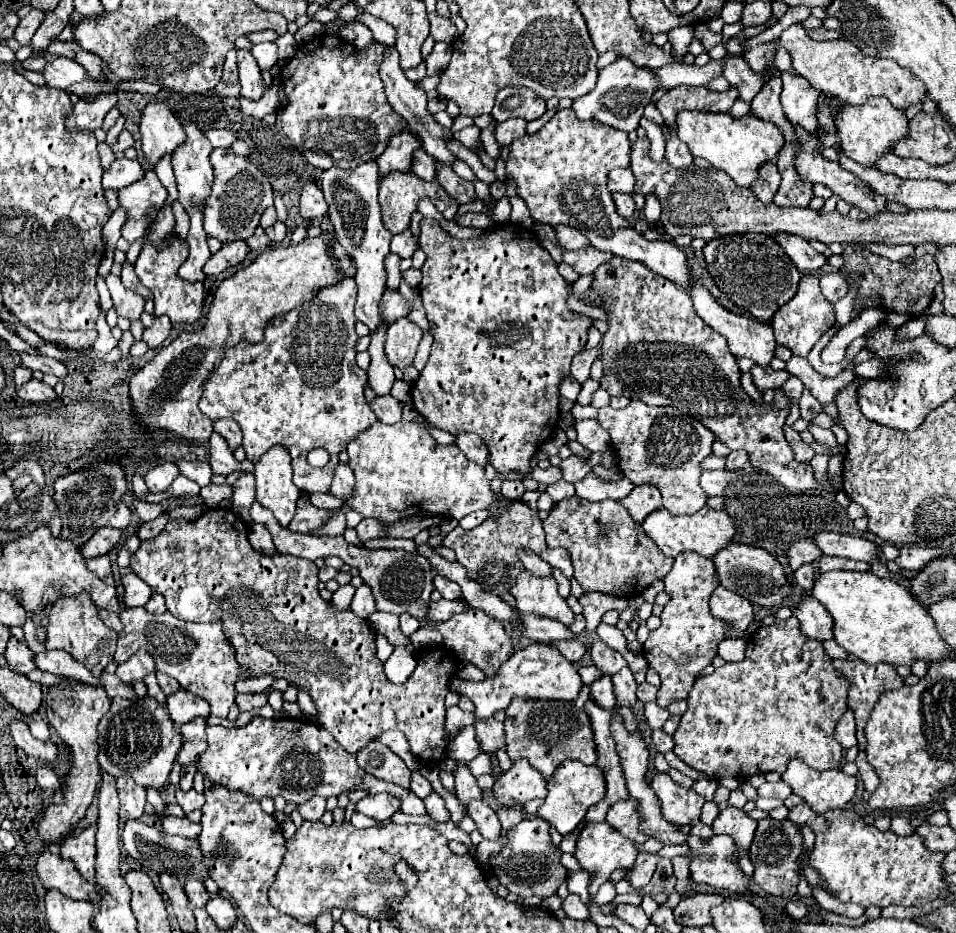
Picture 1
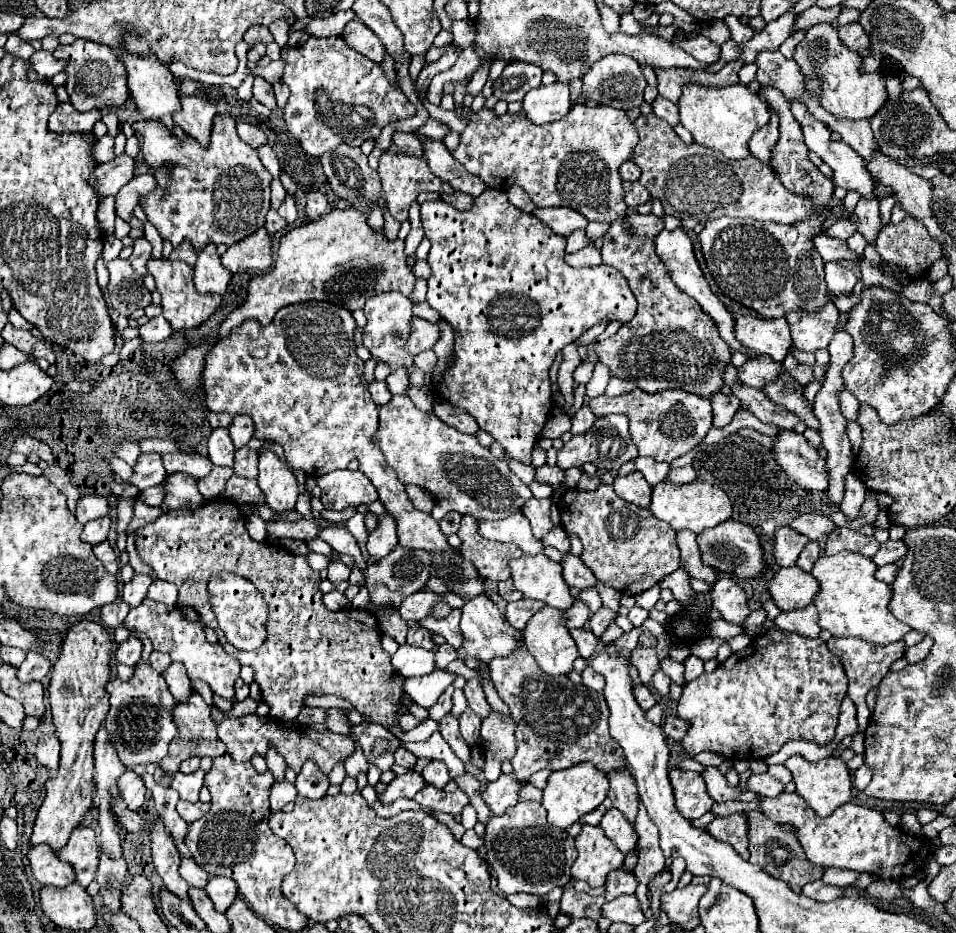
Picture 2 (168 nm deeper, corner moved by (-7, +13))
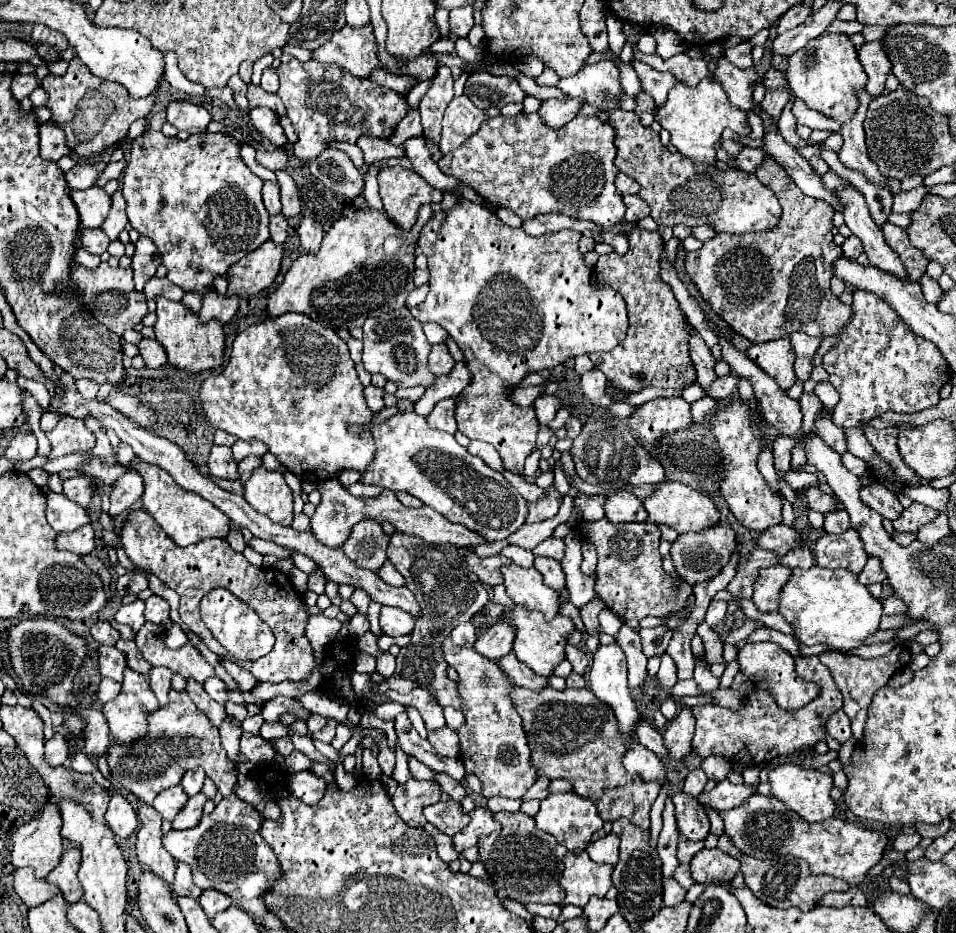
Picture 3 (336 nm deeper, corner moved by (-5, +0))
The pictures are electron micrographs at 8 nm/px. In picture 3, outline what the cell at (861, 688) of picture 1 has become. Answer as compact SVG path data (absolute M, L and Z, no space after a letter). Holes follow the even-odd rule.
M900 644L890 654L872 659L864 659L856 656L856 654L843 654L842 652L838 652L838 650L826 650L826 652L820 654L820 660L822 660L822 664L826 664L830 668L830 672L834 676L836 686L838 686L838 690L844 696L842 710L848 714L848 718L852 722L854 738L860 740L862 732L864 732L864 724L866 724L866 710L868 710L868 704L870 704L872 696L876 694L878 688L886 686L886 682L888 682L888 678L892 674L896 674L902 668L906 668L906 664L910 660L910 650Z

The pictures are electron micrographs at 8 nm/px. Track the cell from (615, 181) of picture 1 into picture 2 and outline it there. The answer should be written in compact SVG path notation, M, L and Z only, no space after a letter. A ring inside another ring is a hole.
M626 161L620 167L620 175L622 175L622 181L638 181L640 179L640 169L636 167L634 161Z

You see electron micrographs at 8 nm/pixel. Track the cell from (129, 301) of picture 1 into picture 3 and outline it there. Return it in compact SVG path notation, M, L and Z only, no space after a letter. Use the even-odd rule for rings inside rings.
M102 262L96 270L86 270L84 266L74 264L70 284L78 288L86 308L90 308L96 320L102 322L110 332L114 332L120 338L128 328L142 322L142 318L148 314L144 294L134 288L132 268L110 268L106 262Z

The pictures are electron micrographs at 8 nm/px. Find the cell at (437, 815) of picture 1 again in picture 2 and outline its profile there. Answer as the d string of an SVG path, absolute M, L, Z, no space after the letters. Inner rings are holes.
M430 761L424 771L422 771L424 779L434 785L436 789L444 789L444 785L450 781L450 775L448 775L448 767L442 763L442 761Z

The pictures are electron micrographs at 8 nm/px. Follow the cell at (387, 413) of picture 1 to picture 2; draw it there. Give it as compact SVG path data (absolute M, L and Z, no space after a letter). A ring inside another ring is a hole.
M372 381L370 383L370 393L372 393L372 399L378 403L378 405L384 405L390 401L392 393L388 391L388 385L384 381Z

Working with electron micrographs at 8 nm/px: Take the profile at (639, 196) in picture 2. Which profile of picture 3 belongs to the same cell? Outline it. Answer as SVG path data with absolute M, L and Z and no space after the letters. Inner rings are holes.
M624 196L624 204L626 204L624 220L630 222L630 224L636 224L640 218L650 214L650 206L638 196Z

